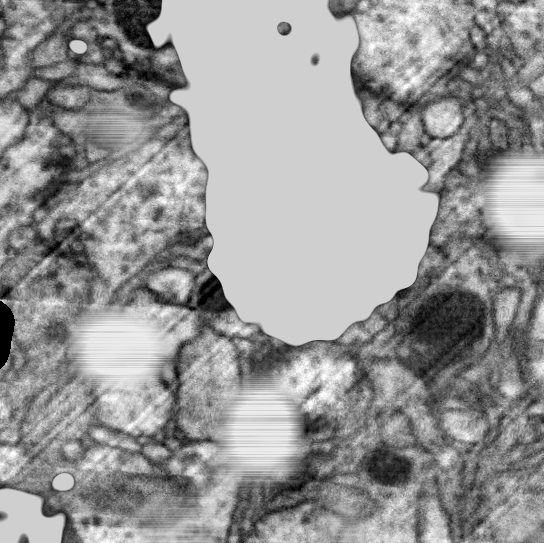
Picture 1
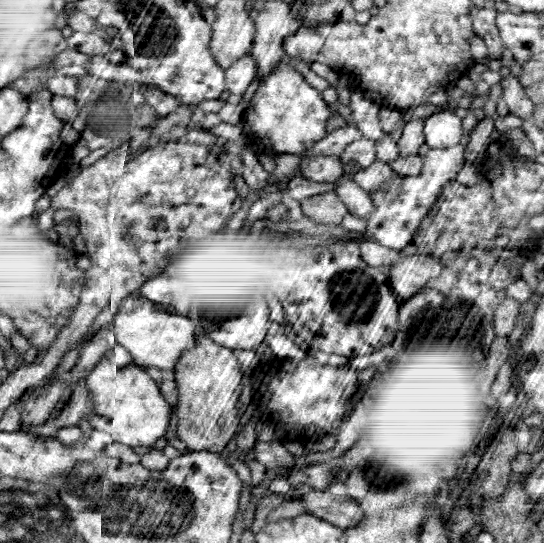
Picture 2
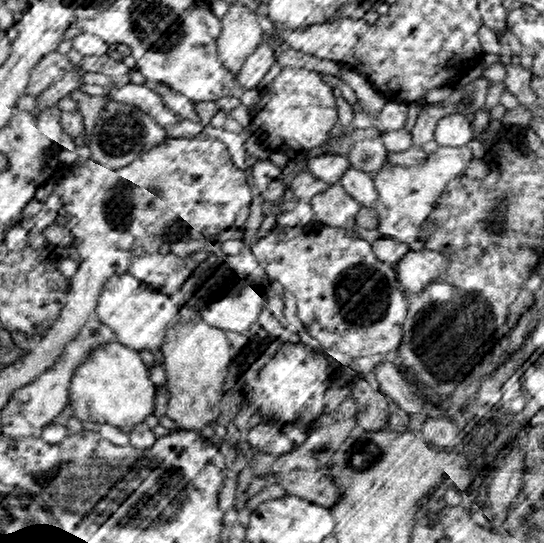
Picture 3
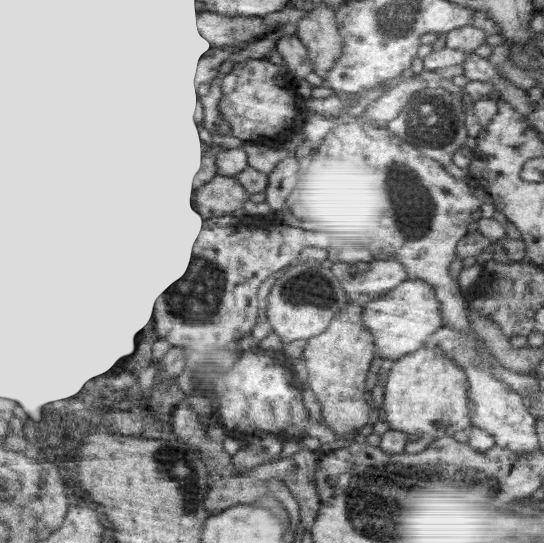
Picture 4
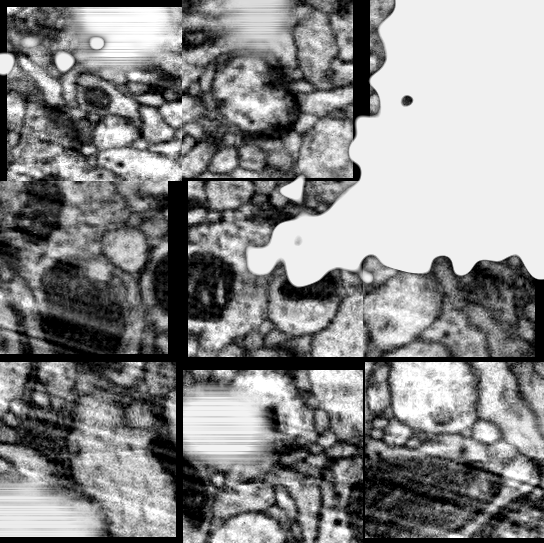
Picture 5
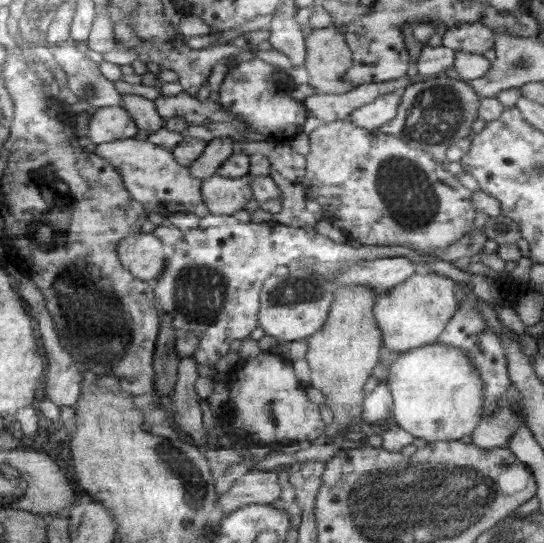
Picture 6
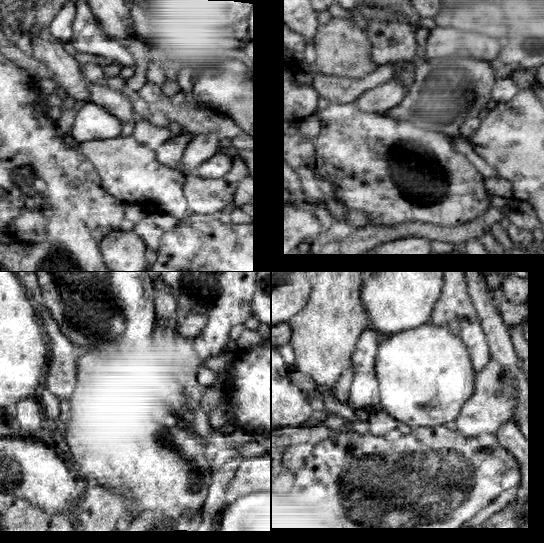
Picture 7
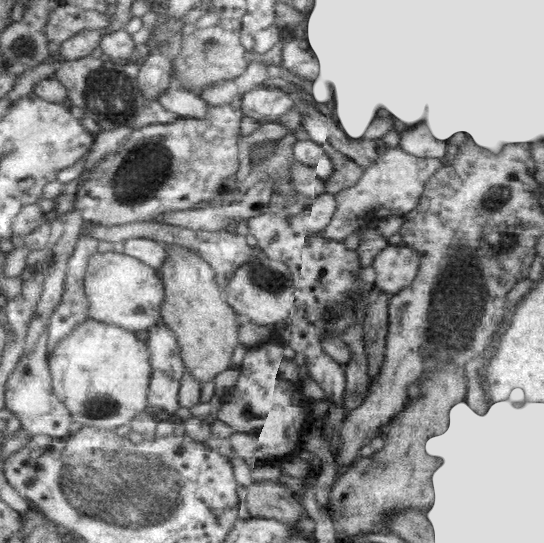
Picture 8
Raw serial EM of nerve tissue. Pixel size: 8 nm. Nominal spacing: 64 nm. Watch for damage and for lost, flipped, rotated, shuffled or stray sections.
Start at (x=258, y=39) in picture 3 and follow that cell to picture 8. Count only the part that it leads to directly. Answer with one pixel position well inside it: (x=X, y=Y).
(x=211, y=55)

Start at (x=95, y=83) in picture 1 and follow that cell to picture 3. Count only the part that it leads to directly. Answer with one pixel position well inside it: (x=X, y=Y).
(x=151, y=104)

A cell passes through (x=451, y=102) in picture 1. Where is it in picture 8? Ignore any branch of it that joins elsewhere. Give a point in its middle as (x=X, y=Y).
(x=424, y=140)

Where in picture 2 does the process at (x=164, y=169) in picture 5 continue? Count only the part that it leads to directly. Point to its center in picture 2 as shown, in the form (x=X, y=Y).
(x=401, y=203)

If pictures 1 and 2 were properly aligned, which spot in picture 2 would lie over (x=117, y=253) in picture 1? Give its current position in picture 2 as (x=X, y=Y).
(x=117, y=264)

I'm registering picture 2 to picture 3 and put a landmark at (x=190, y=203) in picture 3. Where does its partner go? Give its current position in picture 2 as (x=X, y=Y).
(x=179, y=205)

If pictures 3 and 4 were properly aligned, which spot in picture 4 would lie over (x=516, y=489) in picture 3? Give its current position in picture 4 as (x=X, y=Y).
(x=38, y=480)

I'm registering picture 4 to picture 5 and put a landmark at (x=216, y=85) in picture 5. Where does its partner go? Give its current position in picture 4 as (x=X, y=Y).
(x=226, y=89)

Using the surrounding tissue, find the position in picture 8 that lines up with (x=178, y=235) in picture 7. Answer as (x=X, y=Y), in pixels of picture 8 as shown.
(x=342, y=252)

